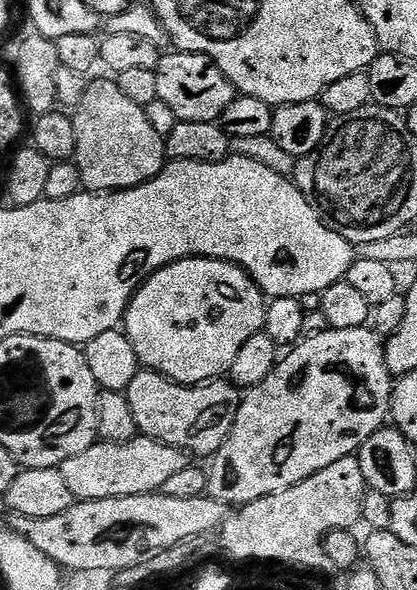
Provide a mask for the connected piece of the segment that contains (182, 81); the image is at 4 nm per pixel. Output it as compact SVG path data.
M173 49L162 54L155 71L155 85L159 89L157 98L171 108L171 113L175 113L179 121L216 123L220 120L223 109L227 109L235 97L235 88L223 69L219 69L219 65L215 65L205 55L196 55L190 51Z

